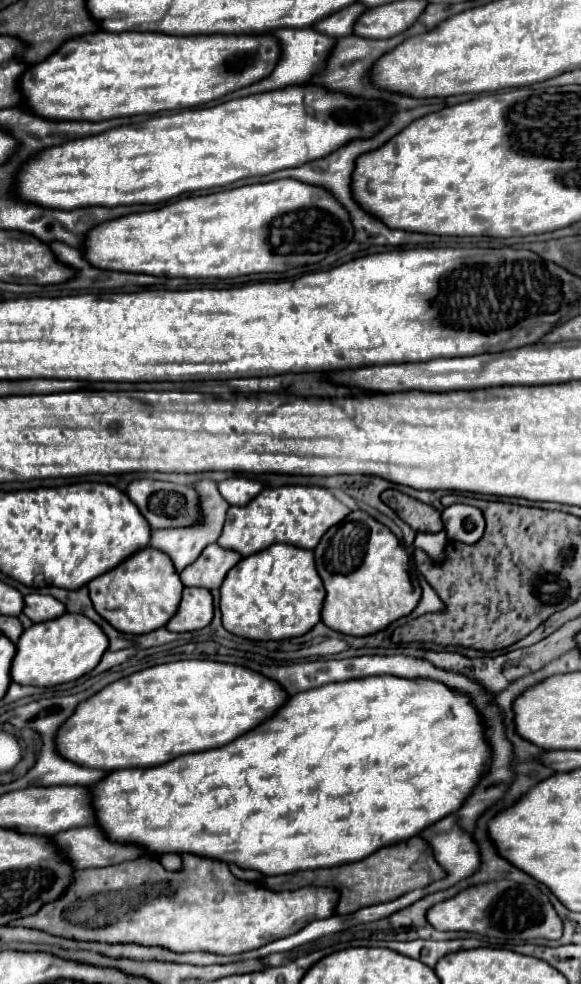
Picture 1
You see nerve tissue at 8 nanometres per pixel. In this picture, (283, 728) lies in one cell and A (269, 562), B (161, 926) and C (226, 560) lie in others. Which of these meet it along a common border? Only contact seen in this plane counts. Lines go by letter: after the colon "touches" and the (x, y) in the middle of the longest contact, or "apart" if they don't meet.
A: apart
B: touches (205, 857)
C: apart

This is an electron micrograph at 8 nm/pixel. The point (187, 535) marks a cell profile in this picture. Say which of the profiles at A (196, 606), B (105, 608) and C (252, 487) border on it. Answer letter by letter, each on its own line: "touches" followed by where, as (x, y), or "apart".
A: apart
B: touches (167, 556)
C: touches (222, 496)

